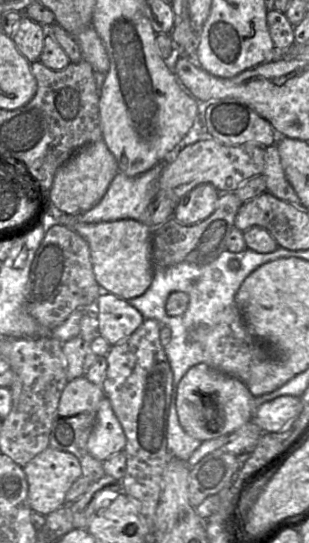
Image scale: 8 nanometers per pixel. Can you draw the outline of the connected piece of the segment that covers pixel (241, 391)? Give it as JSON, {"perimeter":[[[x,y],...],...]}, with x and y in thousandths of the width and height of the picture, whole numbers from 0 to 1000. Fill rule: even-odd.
{"perimeter":[[[647,669],[615,678],[576,711],[570,751],[583,783],[647,812],[699,808],[773,792],[819,770],[822,729],[796,705]]]}

